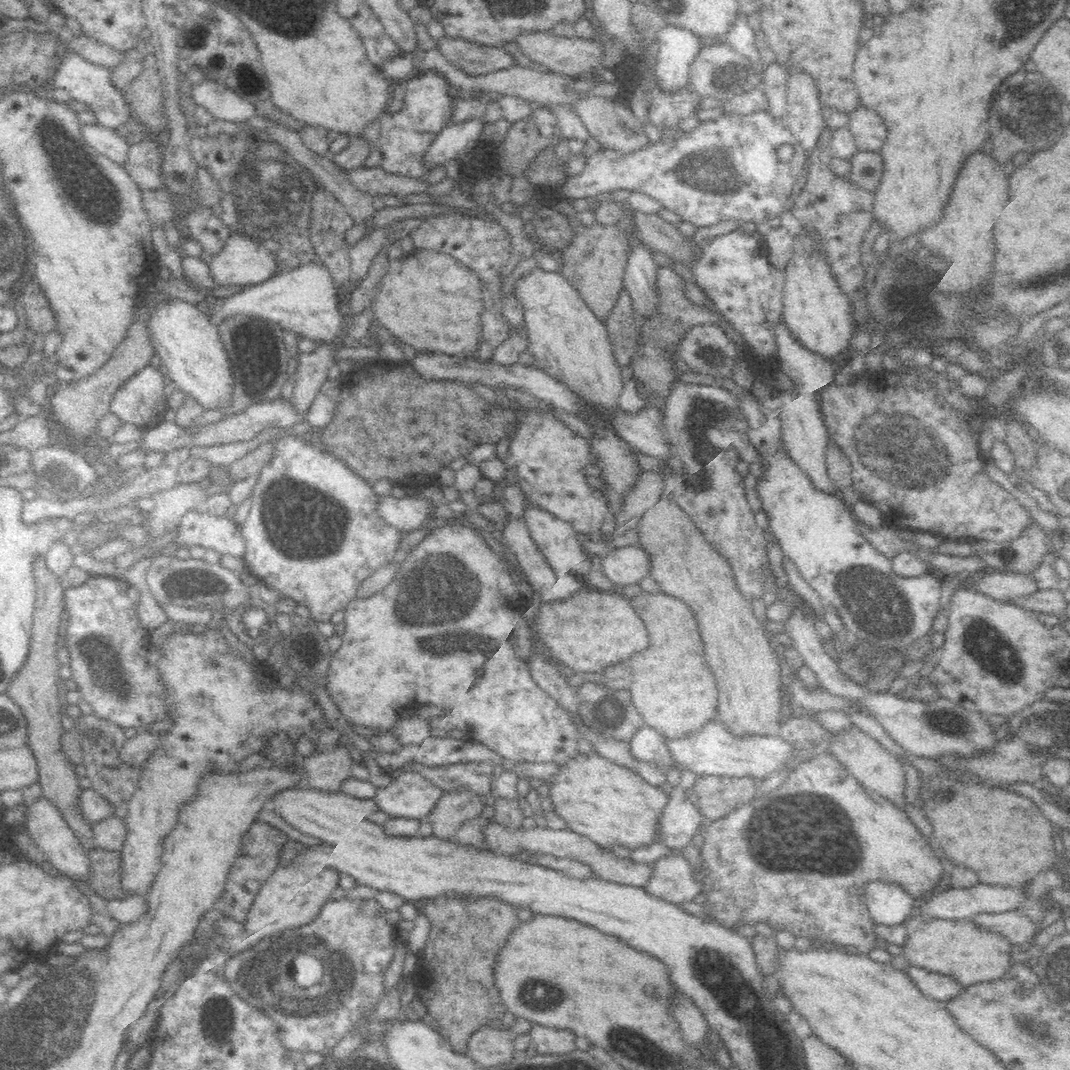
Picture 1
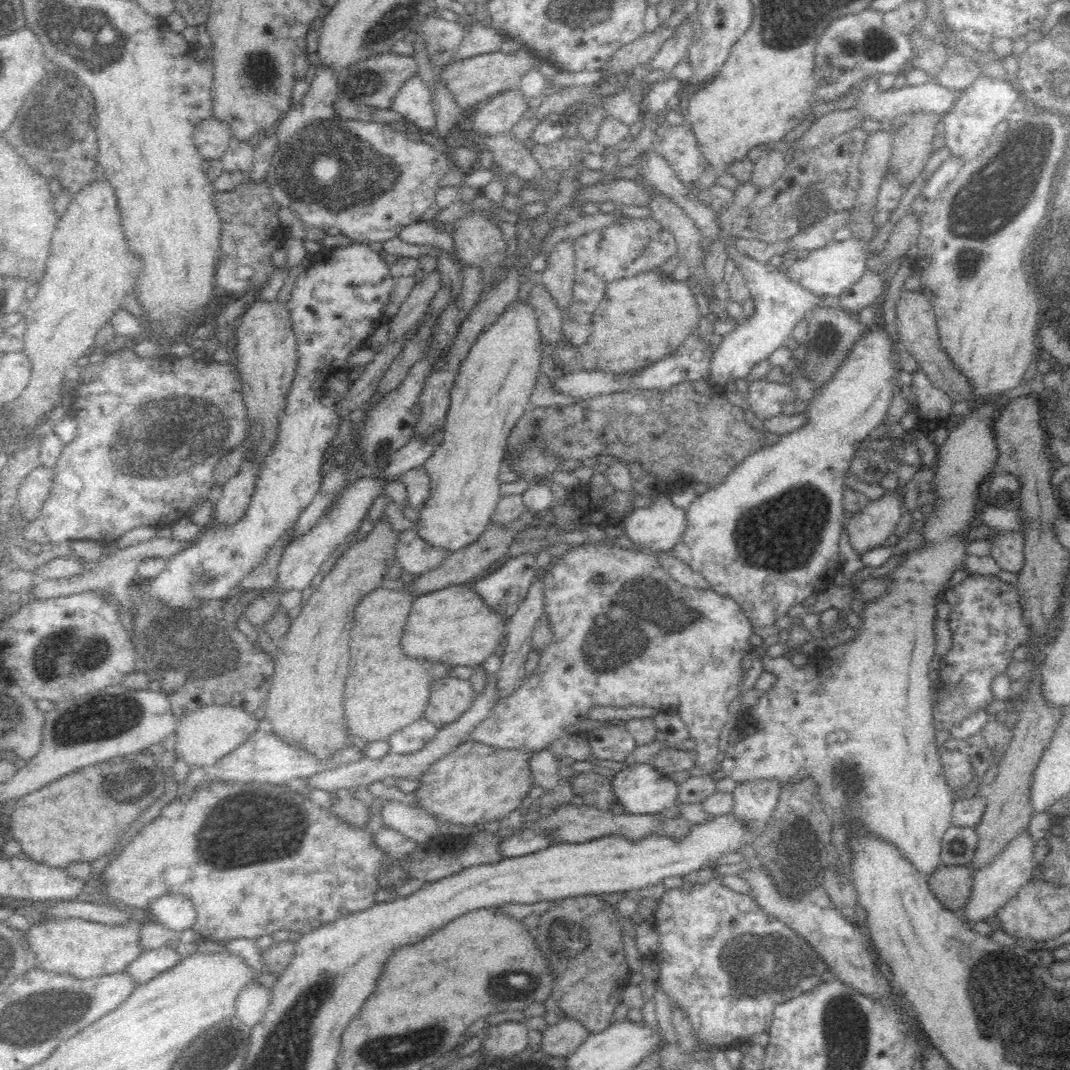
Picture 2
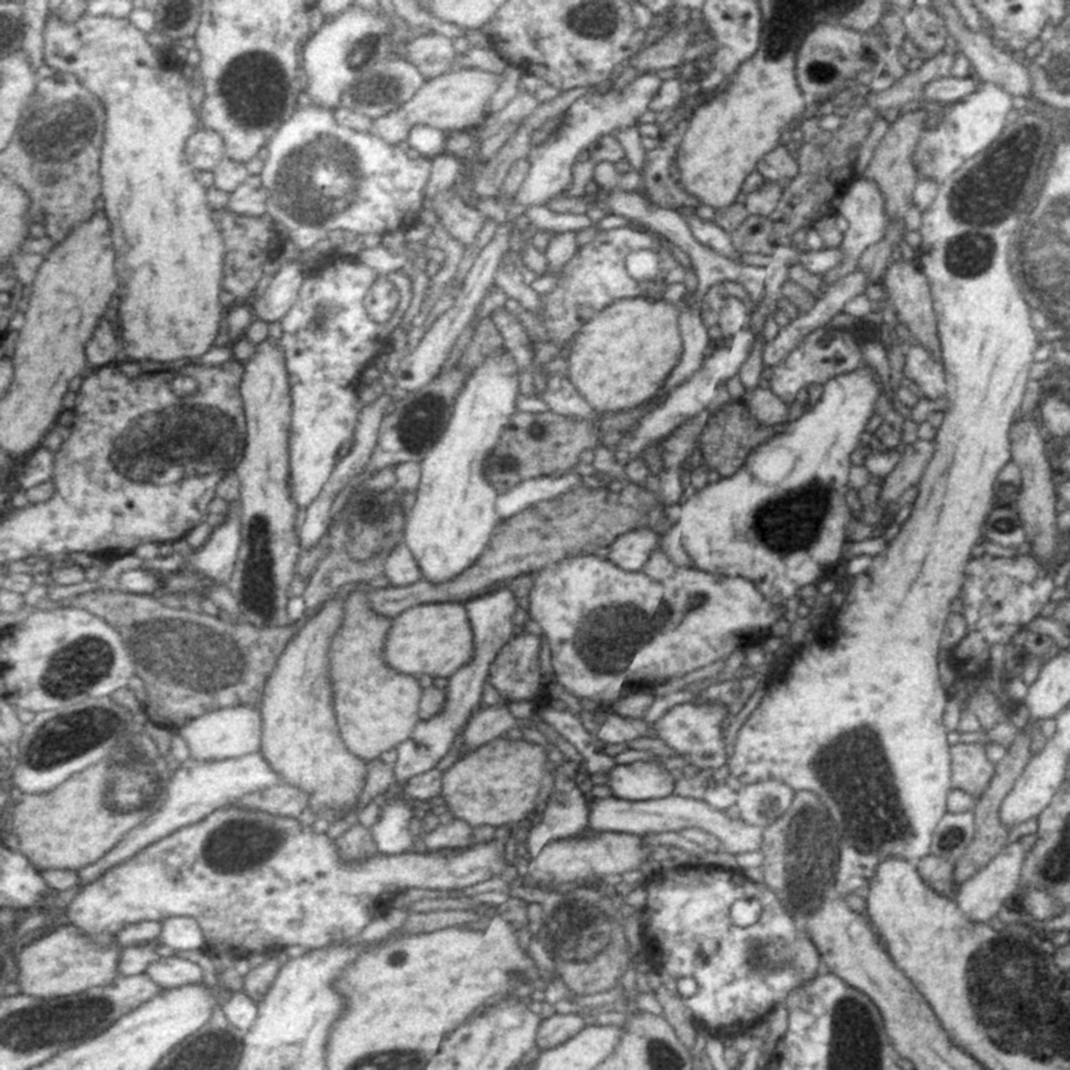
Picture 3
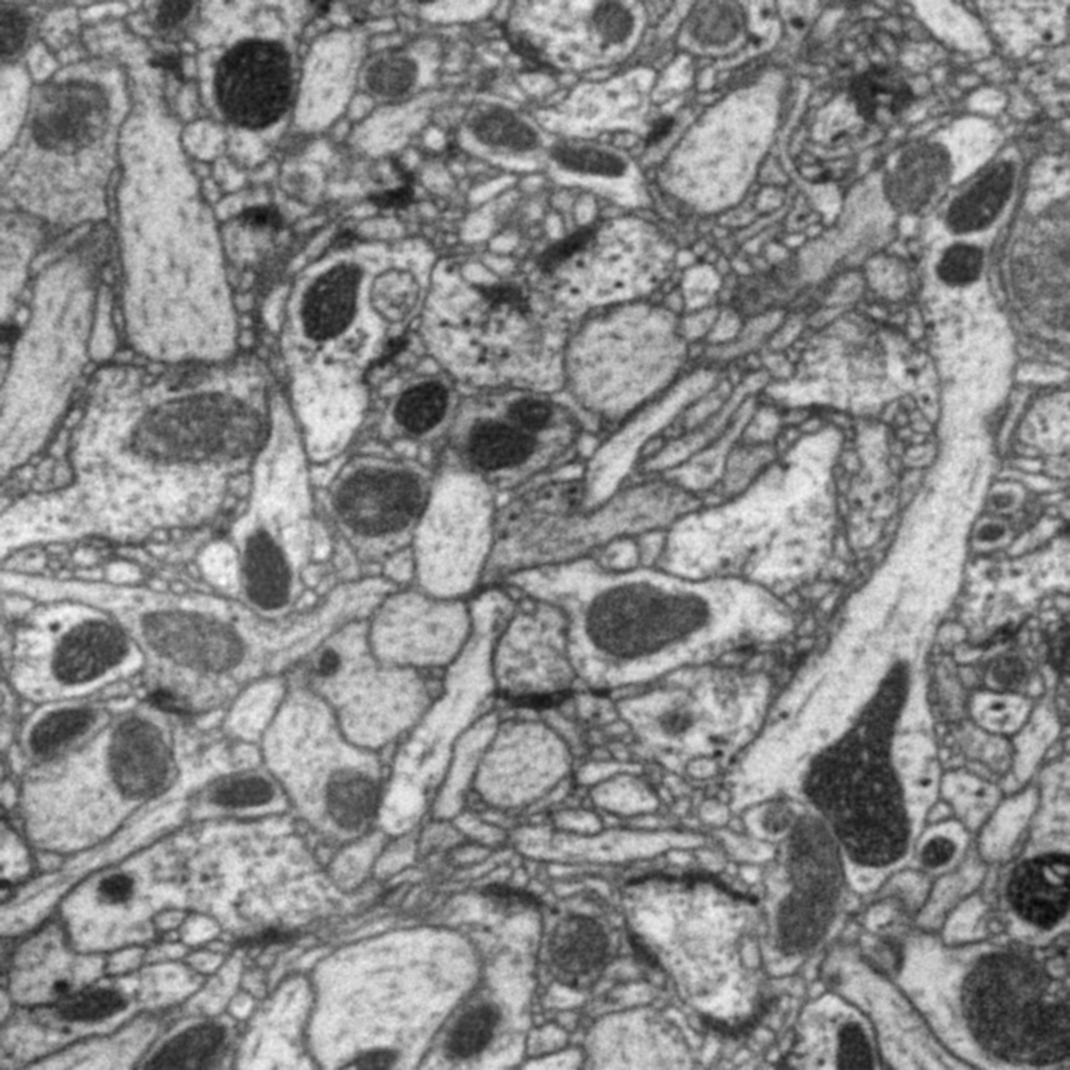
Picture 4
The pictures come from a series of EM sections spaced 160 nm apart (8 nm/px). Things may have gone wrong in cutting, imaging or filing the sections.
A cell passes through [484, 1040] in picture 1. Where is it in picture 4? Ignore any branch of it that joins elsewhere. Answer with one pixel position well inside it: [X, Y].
[549, 1038]

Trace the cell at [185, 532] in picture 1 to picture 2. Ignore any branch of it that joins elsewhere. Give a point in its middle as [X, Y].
[869, 529]

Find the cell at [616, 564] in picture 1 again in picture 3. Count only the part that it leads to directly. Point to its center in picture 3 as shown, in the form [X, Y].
[402, 569]

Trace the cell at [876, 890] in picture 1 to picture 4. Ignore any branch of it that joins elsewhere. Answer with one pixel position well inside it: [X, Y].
[195, 931]

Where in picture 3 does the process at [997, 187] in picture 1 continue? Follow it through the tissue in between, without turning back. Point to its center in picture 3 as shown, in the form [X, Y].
[76, 280]

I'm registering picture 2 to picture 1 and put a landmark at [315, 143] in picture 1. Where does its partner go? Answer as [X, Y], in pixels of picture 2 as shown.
[763, 152]

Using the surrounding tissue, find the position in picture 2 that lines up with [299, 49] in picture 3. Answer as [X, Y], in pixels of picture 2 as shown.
[304, 38]

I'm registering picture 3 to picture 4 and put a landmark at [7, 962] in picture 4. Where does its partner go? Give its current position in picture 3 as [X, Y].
[2, 973]

